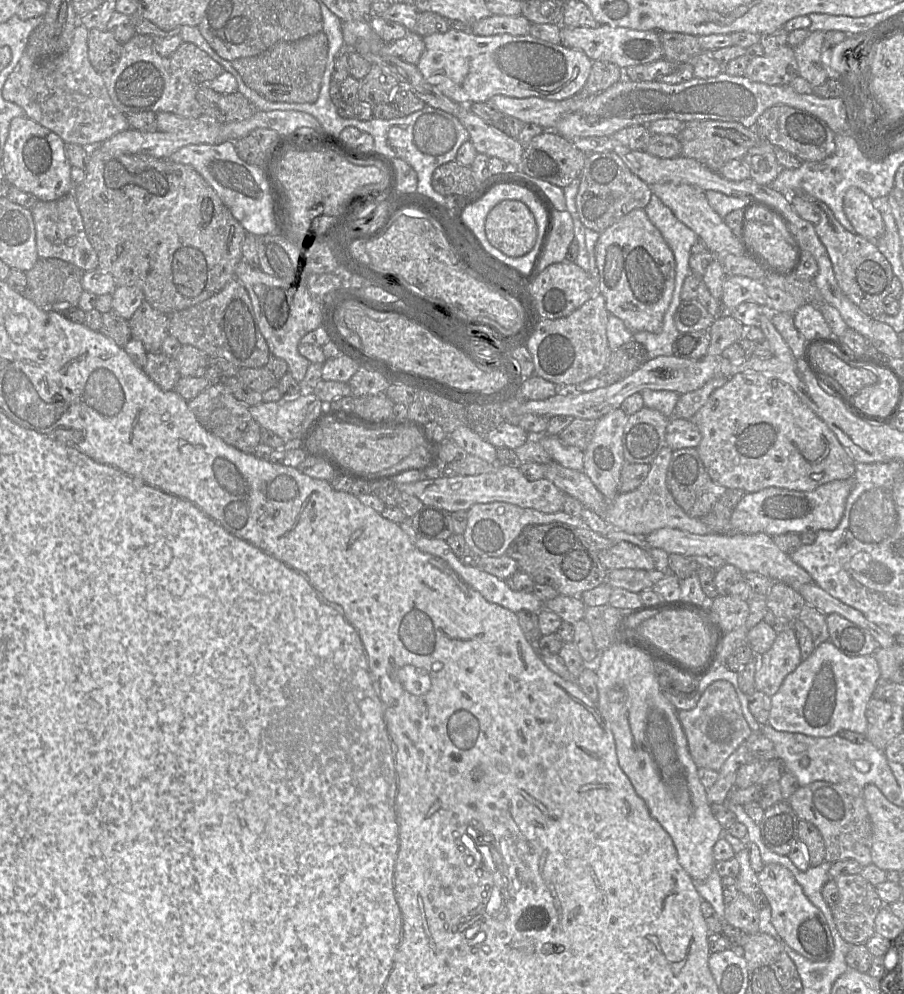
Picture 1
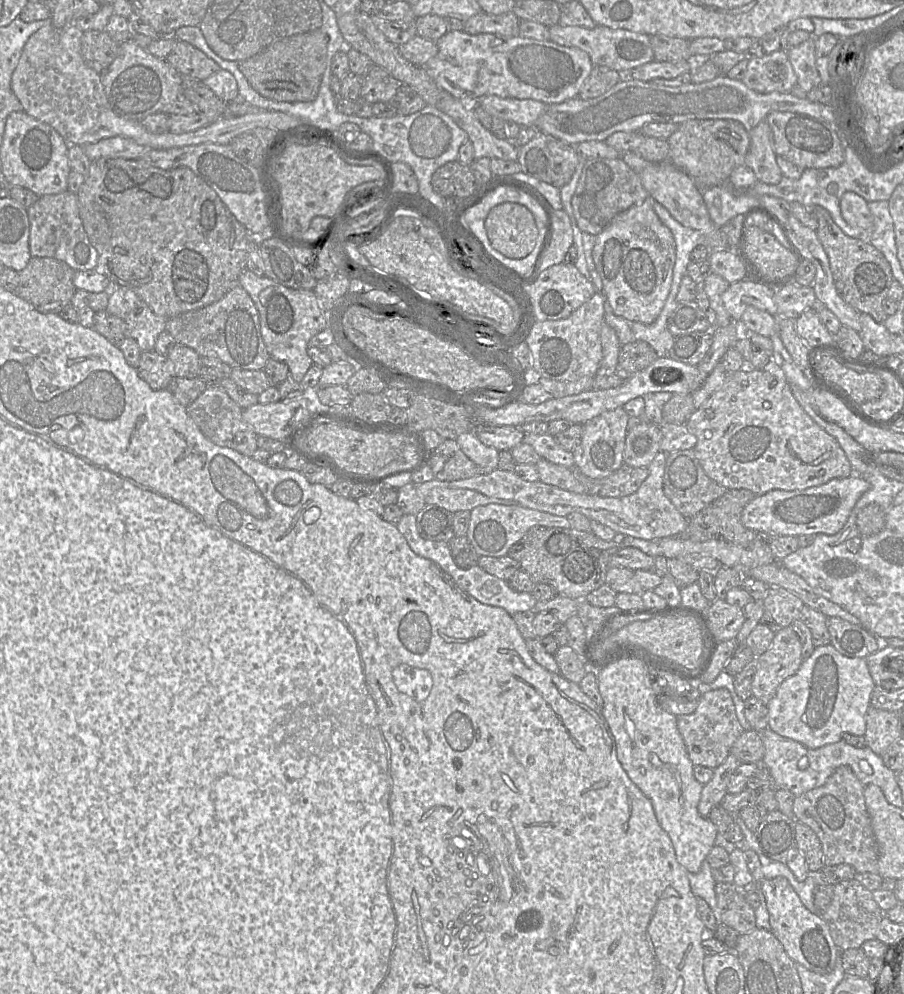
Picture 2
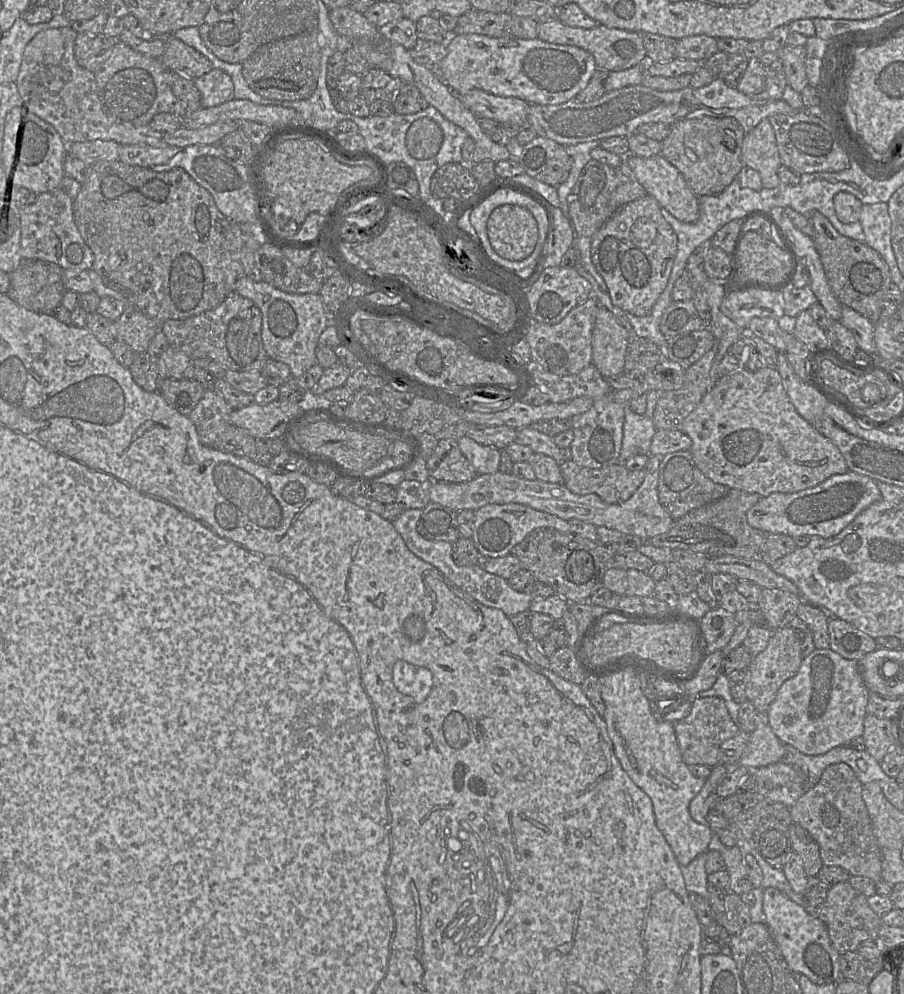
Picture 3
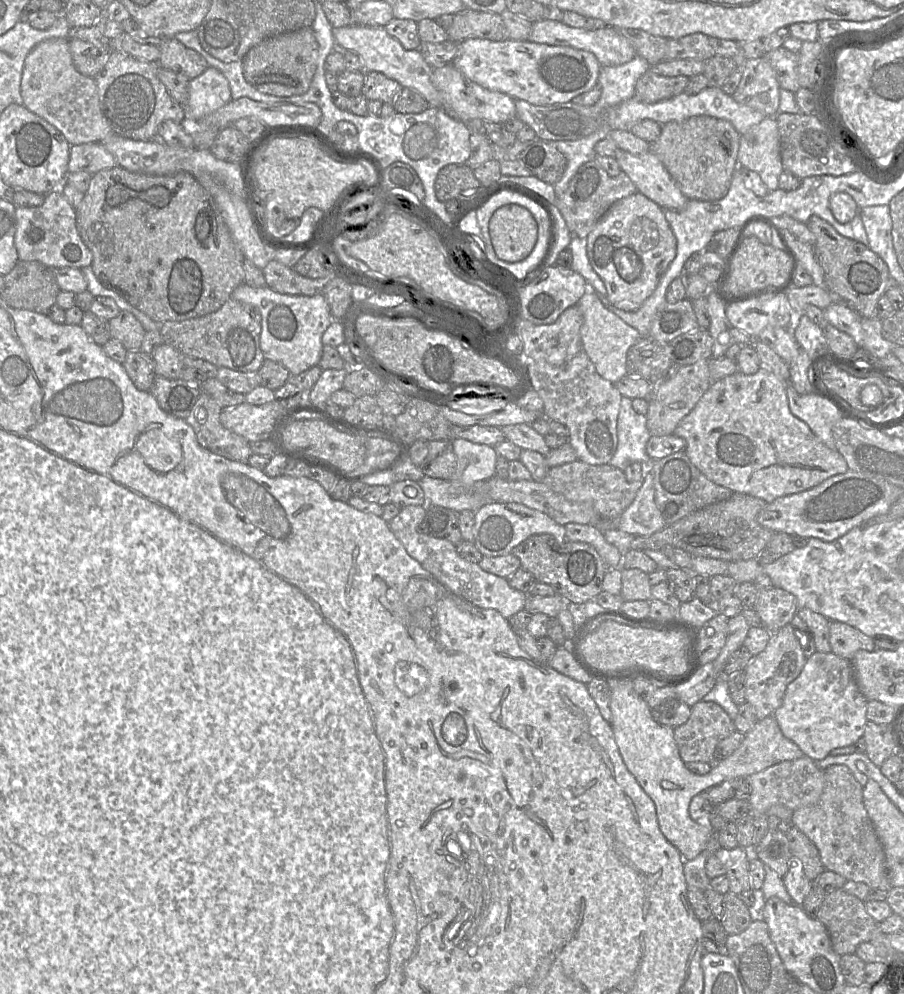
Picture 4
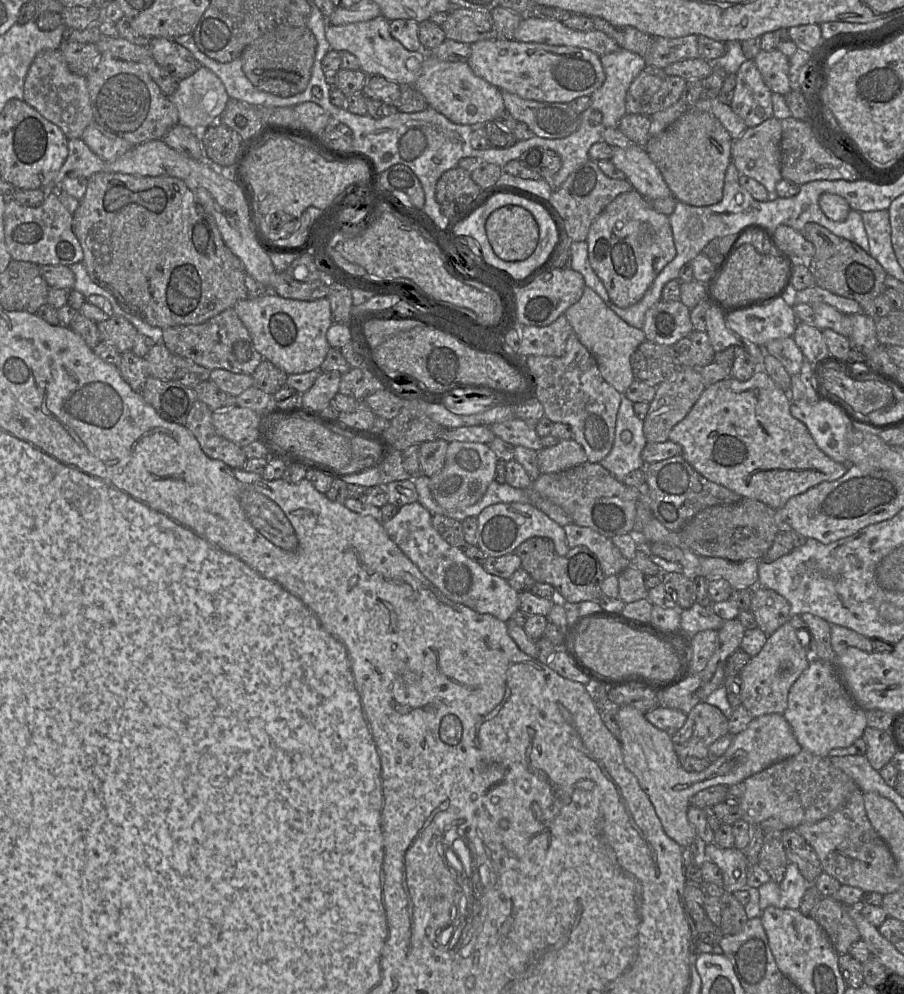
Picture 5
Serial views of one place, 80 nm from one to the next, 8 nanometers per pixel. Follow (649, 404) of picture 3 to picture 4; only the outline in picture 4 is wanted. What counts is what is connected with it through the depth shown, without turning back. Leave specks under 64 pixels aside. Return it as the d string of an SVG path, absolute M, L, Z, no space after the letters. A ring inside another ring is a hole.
M623 396L617 419L617 449L609 464L624 471L634 462L650 465L652 459L646 453L651 435L646 425L646 415L638 414L632 407L632 399Z

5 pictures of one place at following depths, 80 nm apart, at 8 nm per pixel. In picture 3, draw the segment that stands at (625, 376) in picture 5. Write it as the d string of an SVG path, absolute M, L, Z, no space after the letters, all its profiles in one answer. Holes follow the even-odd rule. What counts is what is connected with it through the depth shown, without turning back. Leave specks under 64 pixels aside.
M598 302L598 310L592 331L592 363L603 377L619 376L624 372L625 353L632 336L633 333L623 327L612 312L604 306L599 306Z

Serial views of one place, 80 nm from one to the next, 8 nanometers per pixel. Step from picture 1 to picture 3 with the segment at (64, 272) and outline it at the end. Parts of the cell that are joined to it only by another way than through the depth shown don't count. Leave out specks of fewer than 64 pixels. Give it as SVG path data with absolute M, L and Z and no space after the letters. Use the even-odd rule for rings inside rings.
M22 258L18 267L9 274L10 286L6 295L24 308L52 315L61 304L66 288L63 269L36 258Z

